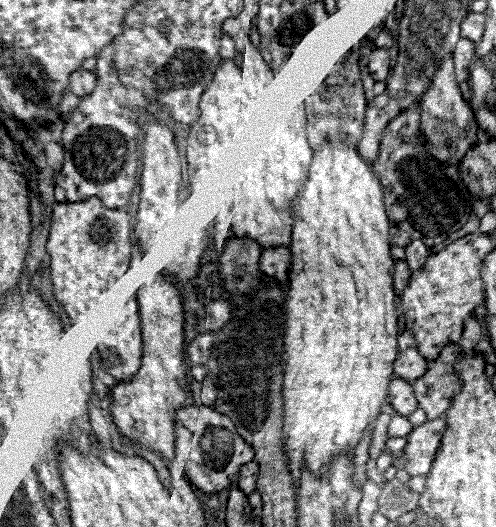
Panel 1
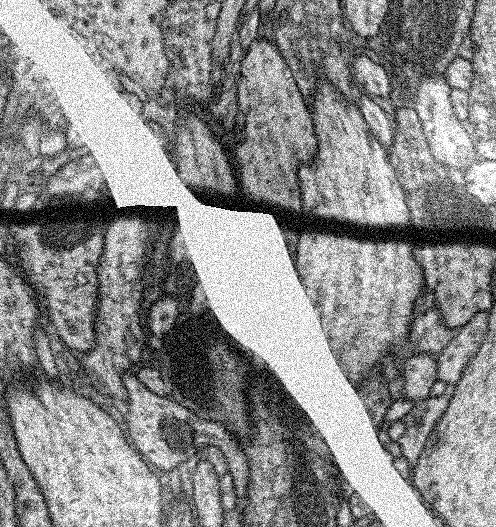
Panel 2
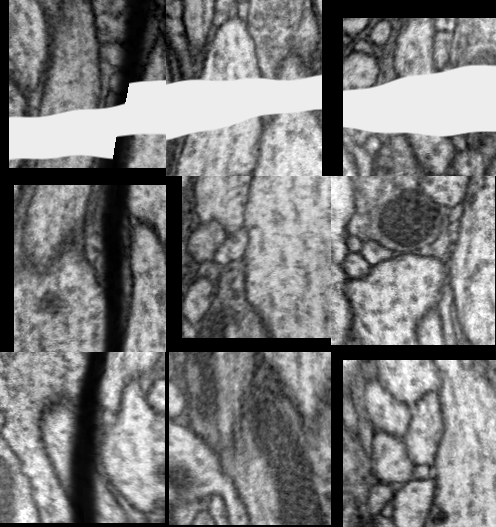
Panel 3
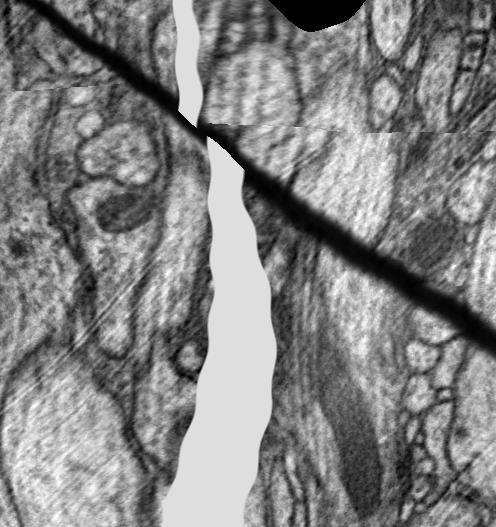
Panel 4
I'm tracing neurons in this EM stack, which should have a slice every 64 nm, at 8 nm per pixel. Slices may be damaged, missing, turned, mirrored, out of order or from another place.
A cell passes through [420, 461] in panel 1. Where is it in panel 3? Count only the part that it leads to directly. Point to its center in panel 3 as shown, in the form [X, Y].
[413, 501]

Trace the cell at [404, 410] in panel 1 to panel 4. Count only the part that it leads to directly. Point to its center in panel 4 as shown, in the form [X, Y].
[418, 398]

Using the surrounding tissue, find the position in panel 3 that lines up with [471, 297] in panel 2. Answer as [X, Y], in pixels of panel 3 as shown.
[420, 369]

